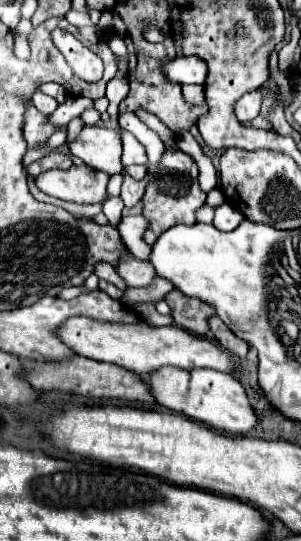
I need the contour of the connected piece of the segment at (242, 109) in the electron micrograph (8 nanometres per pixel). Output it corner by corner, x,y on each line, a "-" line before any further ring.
261,89
251,91
251,93
245,93
245,95
237,101
237,105
235,105
235,115
237,115
237,119
239,119
241,123
253,121
253,119
259,115
261,101
263,101

